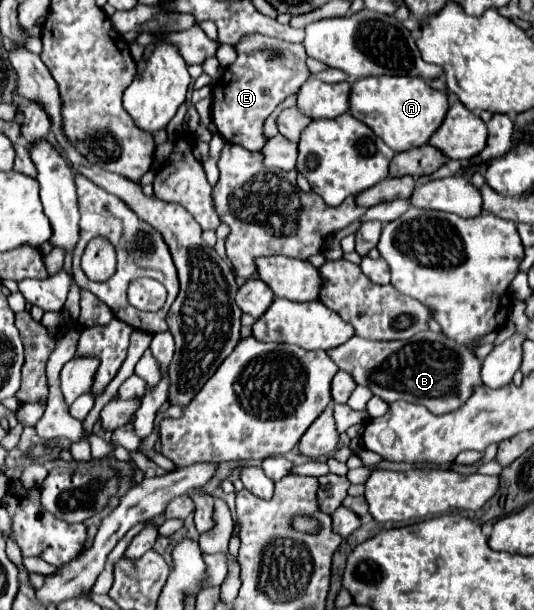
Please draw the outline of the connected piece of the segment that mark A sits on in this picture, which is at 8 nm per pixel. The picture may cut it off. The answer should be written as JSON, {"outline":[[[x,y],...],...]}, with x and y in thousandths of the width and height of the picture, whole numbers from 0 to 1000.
{"outline":[[[682,125],[659,134],[655,187],[682,200],[738,249],[757,249],[801,233],[828,203],[839,180],[831,151],[805,144],[790,128],[760,125]]]}

